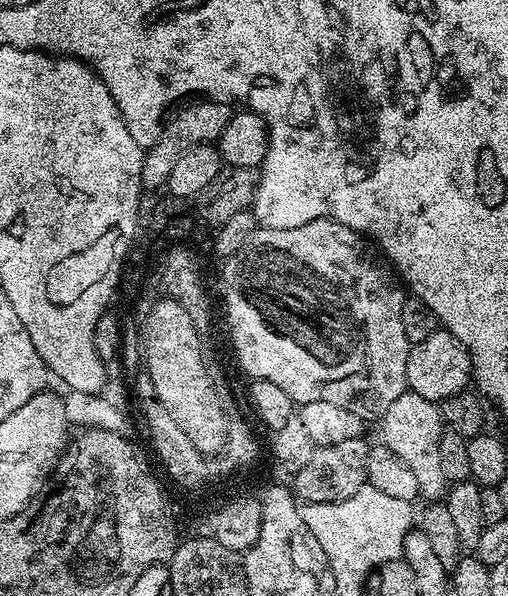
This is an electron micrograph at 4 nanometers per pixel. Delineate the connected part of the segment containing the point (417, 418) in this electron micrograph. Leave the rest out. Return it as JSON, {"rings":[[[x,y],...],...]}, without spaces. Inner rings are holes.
{"rings":[[[406,390],[398,398],[394,398],[390,410],[386,410],[378,427],[384,435],[381,436],[384,445],[394,450],[394,454],[398,454],[398,458],[402,458],[406,466],[410,466],[414,478],[418,478],[420,496],[423,499],[426,498],[425,501],[428,502],[439,501],[445,495],[446,481],[440,465],[438,442],[446,425],[440,418],[438,405],[426,398],[421,398],[419,394]]]}

